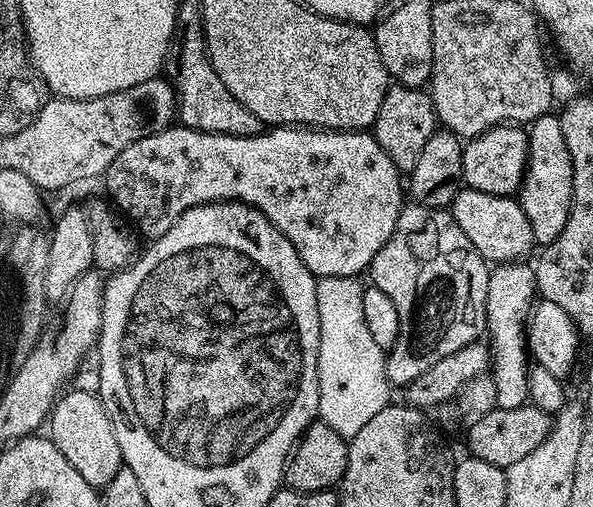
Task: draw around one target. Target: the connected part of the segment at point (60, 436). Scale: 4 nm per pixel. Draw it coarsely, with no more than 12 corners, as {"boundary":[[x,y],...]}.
{"boundary":[[94,390],[60,394],[49,438],[102,489],[123,466]]}

